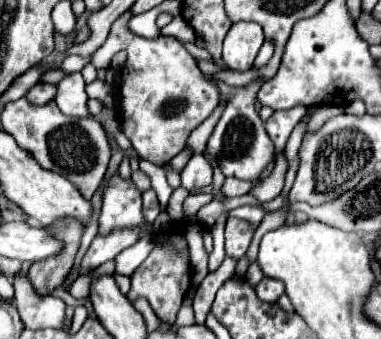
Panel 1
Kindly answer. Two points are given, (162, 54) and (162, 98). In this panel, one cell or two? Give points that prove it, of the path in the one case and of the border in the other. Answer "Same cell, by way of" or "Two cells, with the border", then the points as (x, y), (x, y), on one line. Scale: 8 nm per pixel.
Same cell, by way of (157, 76)

